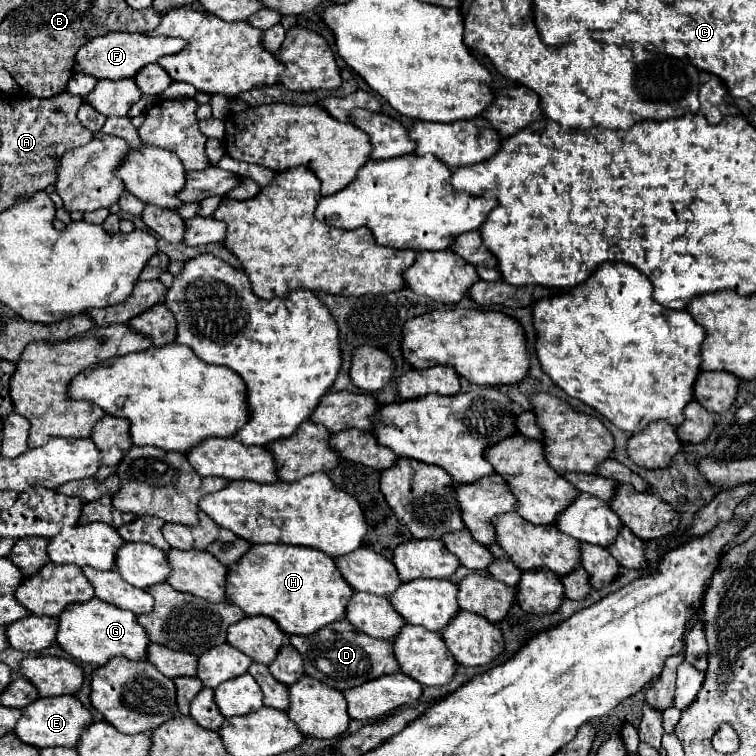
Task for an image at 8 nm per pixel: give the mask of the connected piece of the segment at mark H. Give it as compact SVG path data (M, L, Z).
M252 545L244 557L228 567L226 575L226 599L238 605L246 615L264 615L278 623L286 635L312 635L320 627L344 619L348 599L352 597L352 587L342 579L332 557L316 549L288 547L288 545Z

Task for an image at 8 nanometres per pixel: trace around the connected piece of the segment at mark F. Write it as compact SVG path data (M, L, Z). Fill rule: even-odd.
M106 33L90 39L86 45L78 49L74 71L92 75L94 79L126 79L126 77L134 77L144 65L158 63L160 57L172 55L182 49L184 49L182 39L152 37L144 33Z

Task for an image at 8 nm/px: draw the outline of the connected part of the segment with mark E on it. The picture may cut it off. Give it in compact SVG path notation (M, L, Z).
M58 695L58 697L44 697L36 699L34 703L26 705L22 709L22 717L18 719L14 733L28 745L34 745L38 749L44 747L76 747L80 741L80 735L88 729L92 723L90 711L74 697L74 695Z

